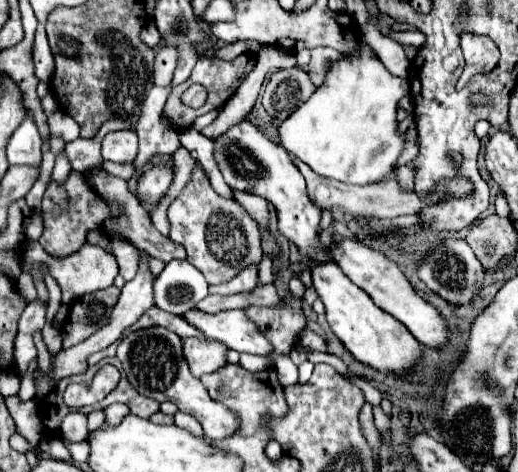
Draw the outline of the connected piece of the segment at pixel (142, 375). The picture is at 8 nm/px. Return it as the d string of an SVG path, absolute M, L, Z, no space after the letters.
M149 327L133 331L131 335L123 337L117 347L117 359L123 365L123 373L127 375L131 387L145 397L155 401L171 401L179 407L179 411L191 413L203 427L207 439L225 439L231 437L240 427L240 421L235 411L227 409L225 405L213 401L203 387L203 383L191 375L189 365L183 357L183 341L177 333L165 327Z

